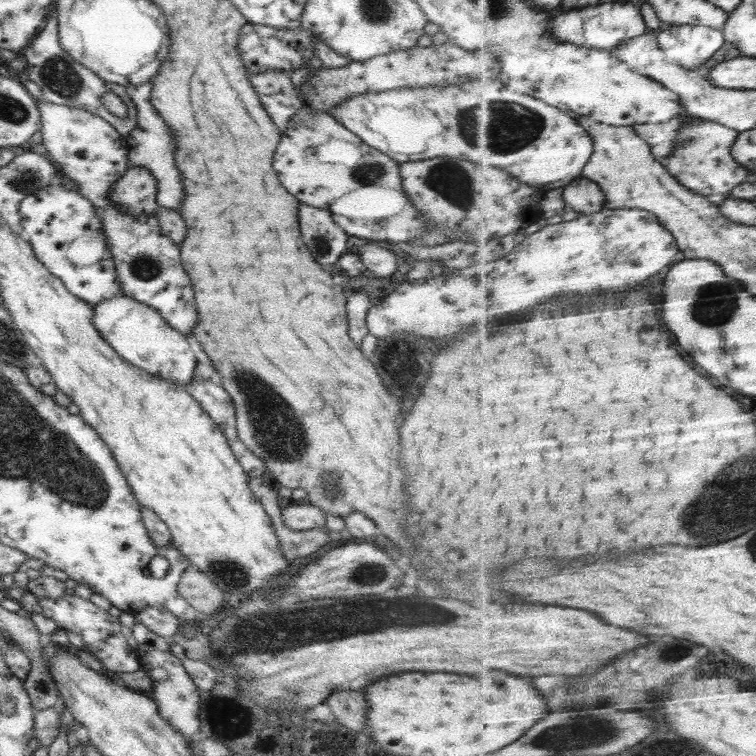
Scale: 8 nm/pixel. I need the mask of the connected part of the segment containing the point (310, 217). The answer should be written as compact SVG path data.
M300 204L300 230L304 244L320 266L334 266L348 246L348 234L336 226L328 210Z

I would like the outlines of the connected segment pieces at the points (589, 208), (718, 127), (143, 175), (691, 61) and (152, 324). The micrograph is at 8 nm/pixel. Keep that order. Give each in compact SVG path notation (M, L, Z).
M582 175L565 187L565 200L580 214L596 214L606 208L606 196L598 182Z
M693 117L686 122L684 130L678 136L678 150L668 158L666 166L679 182L711 200L724 201L738 185L743 184L750 176L749 168L744 167L734 155L732 148L738 142L740 131L734 130L712 119Z
M142 166L129 167L126 174L115 185L109 195L117 206L126 209L132 218L150 216L156 212L159 205L156 203L158 184L155 177Z
M672 25L669 30L659 31L660 45L666 51L666 57L672 63L682 65L688 69L702 69L706 63L726 44L725 32L708 25Z
M124 294L108 298L93 306L94 328L100 336L130 364L156 375L185 385L194 378L196 357L188 345L186 335L174 330L160 313L142 302L137 302Z

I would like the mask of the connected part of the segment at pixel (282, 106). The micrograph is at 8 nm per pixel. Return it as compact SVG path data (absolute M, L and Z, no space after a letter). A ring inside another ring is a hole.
M282 70L247 74L252 88L256 90L260 104L282 133L288 126L288 120L298 112L305 102L297 95L290 76Z

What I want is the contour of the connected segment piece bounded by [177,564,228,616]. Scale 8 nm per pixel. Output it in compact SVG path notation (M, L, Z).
M192 564L182 571L177 591L199 614L206 616L214 614L222 606L224 596L228 596Z

